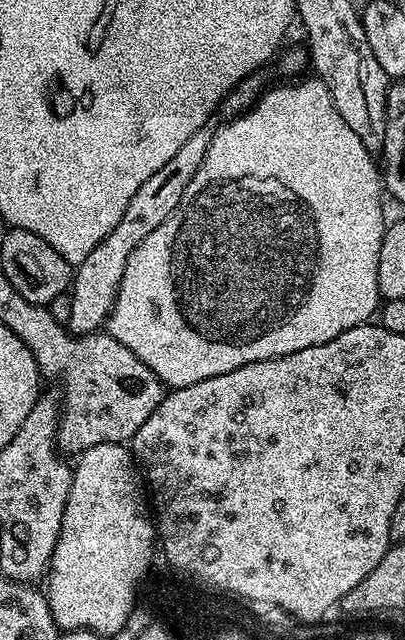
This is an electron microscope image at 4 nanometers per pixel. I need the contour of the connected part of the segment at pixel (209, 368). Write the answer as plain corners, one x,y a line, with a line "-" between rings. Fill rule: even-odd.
317,76
305,78
298,80
303,82
295,81
293,84
282,84
286,86
278,86
275,90
267,89
247,114
229,119
222,124
226,126
214,130
204,164
200,164
196,176
192,176
192,184
184,188
184,196
180,196
180,204
176,204
176,212
172,212
160,228
148,232
124,264
124,276
108,319
108,333
124,344
124,348
136,352
136,356
152,368
163,387
179,390
188,384
232,372
244,364
263,362
324,344
339,332
348,332
348,328
369,323
373,319
370,317
373,314
375,317
379,309
380,244
388,225
388,218
382,215
384,182
379,167
377,170
370,159
373,158
371,151
364,148
360,136
356,136
356,132
344,124
340,112
336,112
336,104
322,79

